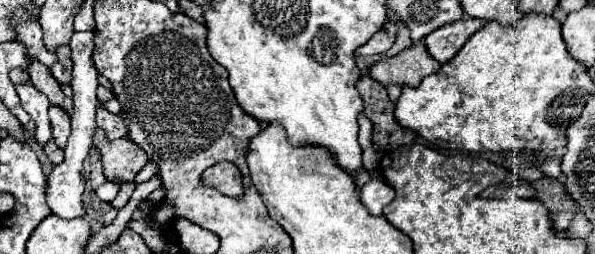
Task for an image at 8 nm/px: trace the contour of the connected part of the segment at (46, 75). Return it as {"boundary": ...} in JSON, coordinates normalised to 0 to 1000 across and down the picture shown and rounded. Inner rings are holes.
{"boundary":[[[52,240],[49,248],[49,303],[52,303],[52,327],[59,335],[59,350],[69,358],[72,374],[79,374],[86,413],[103,421],[119,453],[119,429],[123,429],[119,382],[109,382],[109,366],[103,358],[103,335],[89,311],[89,295],[82,287],[82,272],[76,256],[69,256],[66,240]]]}

